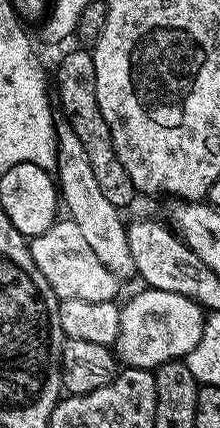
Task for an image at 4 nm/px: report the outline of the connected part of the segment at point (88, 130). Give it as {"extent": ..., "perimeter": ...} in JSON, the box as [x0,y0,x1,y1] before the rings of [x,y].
{"extent":[55,48,139,210],"perimeter":[[[77,48],[69,52],[57,64],[57,84],[55,80],[55,98],[61,102],[61,108],[65,111],[64,123],[75,130],[79,142],[83,142],[83,151],[91,162],[91,171],[99,185],[99,190],[119,210],[125,207],[139,196],[137,188],[123,170],[123,162],[119,162],[119,154],[115,154],[115,146],[111,142],[111,130],[107,126],[107,118],[103,118],[103,110],[99,110],[99,94],[95,94],[95,62],[92,51]]]}

